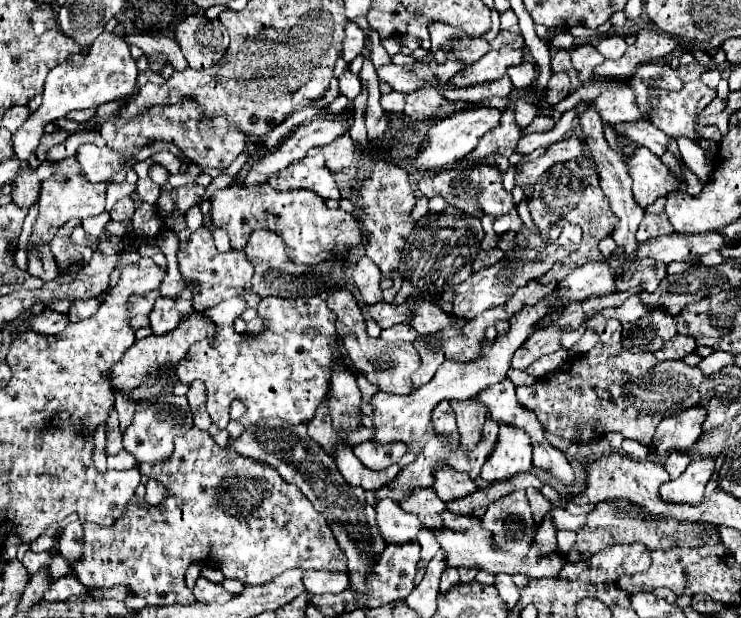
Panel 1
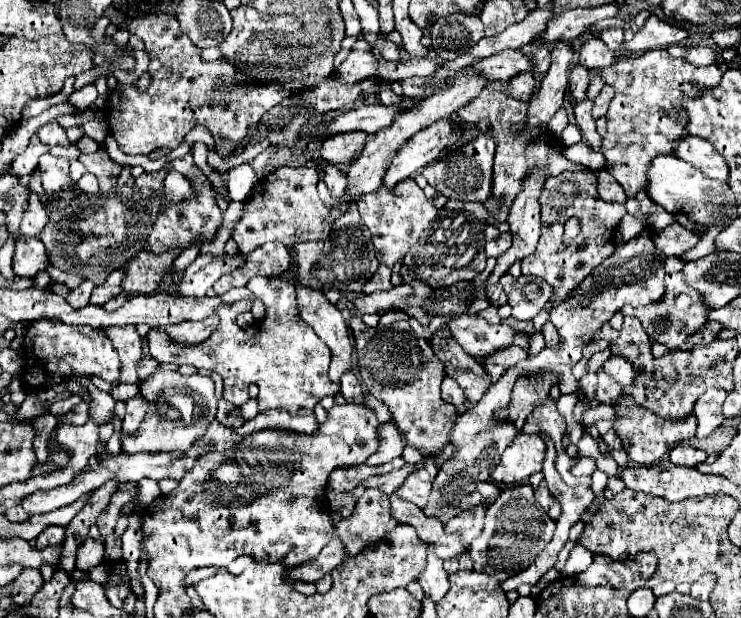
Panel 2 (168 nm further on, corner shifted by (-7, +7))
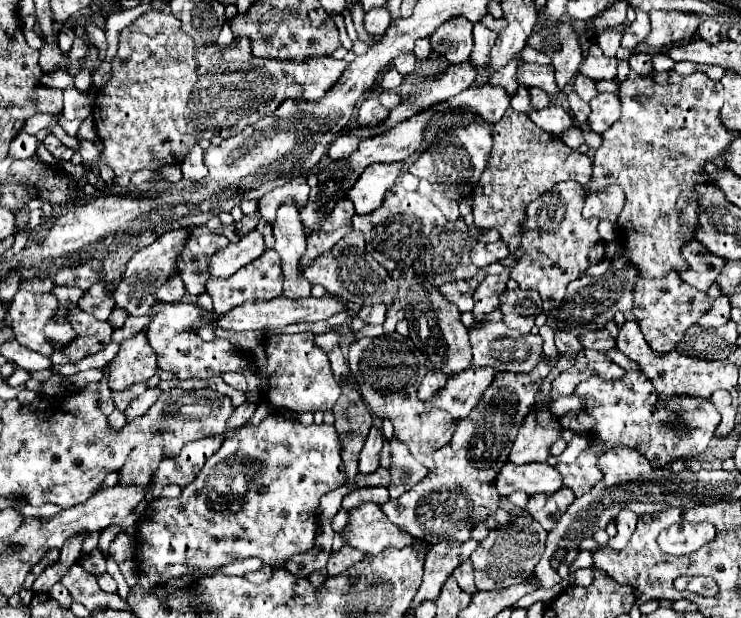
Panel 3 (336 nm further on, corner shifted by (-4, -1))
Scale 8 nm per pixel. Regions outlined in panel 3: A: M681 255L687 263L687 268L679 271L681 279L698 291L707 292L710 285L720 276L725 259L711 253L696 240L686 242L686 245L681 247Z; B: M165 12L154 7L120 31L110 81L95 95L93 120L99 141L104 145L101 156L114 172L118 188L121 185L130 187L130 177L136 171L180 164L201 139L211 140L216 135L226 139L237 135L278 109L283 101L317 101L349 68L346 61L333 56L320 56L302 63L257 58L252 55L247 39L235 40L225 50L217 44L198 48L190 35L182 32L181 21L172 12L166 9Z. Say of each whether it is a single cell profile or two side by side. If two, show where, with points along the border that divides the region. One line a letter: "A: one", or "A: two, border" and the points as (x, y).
A: one
B: one

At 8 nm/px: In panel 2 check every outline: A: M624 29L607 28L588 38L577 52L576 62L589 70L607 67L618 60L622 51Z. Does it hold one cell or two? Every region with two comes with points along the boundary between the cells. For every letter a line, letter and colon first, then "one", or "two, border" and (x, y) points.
A: two, border (596, 35), (611, 50), (618, 53)

